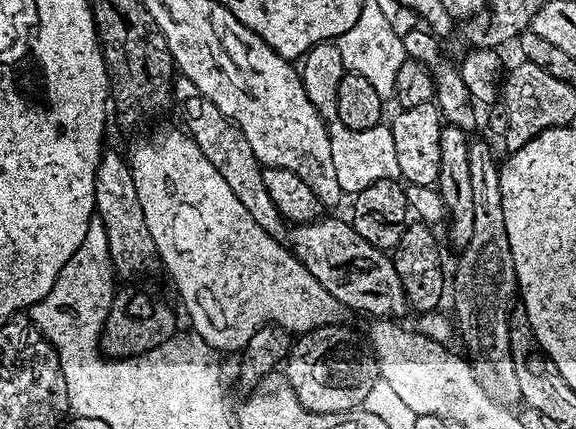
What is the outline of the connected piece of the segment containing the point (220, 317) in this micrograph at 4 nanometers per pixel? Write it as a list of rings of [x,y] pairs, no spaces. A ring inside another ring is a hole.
[[[182,127],[157,129],[148,140],[141,141],[132,150],[131,156],[129,152],[129,163],[133,186],[137,190],[137,202],[141,204],[141,214],[145,216],[145,226],[149,228],[149,238],[153,238],[155,255],[161,264],[167,267],[167,272],[171,275],[176,290],[179,291],[179,300],[183,303],[184,310],[187,311],[190,327],[201,339],[212,344],[216,350],[226,353],[225,351],[231,352],[234,348],[236,350],[246,348],[249,338],[253,338],[253,334],[258,328],[264,328],[266,324],[284,328],[286,332],[292,334],[302,334],[326,324],[336,323],[342,317],[339,315],[344,315],[345,309],[339,300],[333,298],[333,294],[329,294],[329,290],[325,290],[325,286],[321,286],[321,282],[317,282],[317,278],[313,278],[313,274],[309,274],[309,270],[305,270],[305,266],[299,259],[284,245],[283,249],[276,237],[265,234],[265,230],[261,230],[261,226],[257,226],[253,222],[253,218],[249,218],[249,210],[245,210],[245,206],[241,206],[237,194],[233,194],[233,190],[229,190],[229,185],[225,183],[225,178],[221,178],[221,174],[217,174],[217,166],[213,166],[213,162],[209,162],[209,158],[205,158],[205,154],[201,154],[197,142],[191,139]],[[199,304],[203,304],[203,308],[207,308],[207,316],[211,316],[211,324],[199,324]]]

